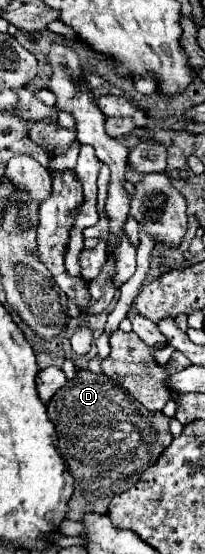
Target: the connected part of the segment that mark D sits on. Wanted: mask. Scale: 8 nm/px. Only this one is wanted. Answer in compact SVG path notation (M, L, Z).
M75 366L75 372L75 380L67 380L47 404L49 420L57 430L59 452L75 478L69 520L81 520L85 512L105 514L113 496L133 486L173 440L169 418L163 412L149 412L105 374L93 374L79 366Z

